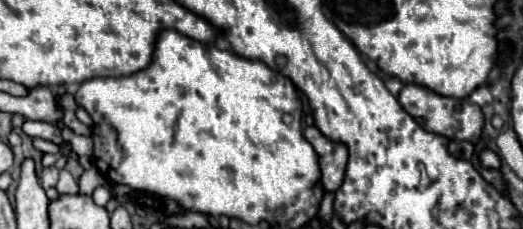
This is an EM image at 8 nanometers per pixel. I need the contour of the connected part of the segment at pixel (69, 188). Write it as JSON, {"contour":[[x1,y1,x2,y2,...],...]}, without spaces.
{"contour":[[61,170,59,182,57,182,55,188,57,188,59,194,75,194,77,192,77,182,75,182,75,178,67,170]]}

